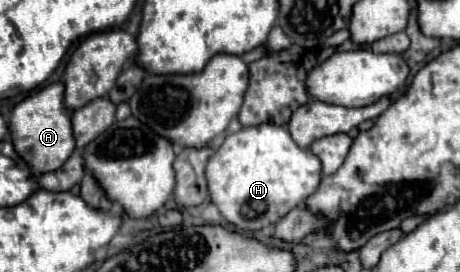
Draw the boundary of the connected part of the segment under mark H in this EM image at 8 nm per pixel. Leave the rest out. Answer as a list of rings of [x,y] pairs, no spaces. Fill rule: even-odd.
[[[257,125],[257,127],[243,127],[241,131],[229,135],[223,141],[223,145],[209,157],[205,175],[209,183],[211,201],[219,207],[221,215],[229,223],[233,223],[239,231],[259,231],[283,219],[285,213],[303,203],[317,189],[321,181],[321,161],[309,149],[299,147],[285,127]]]

